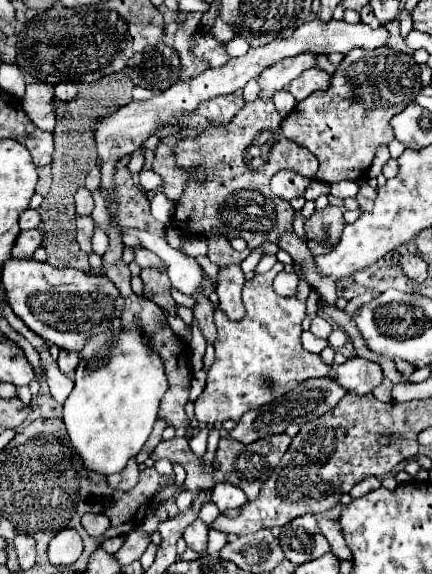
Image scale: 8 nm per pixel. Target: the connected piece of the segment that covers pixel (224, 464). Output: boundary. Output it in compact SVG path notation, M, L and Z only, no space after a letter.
M274 434L274 436L266 436L262 440L256 440L252 444L240 444L232 438L220 438L220 446L216 452L216 460L208 466L202 466L200 458L196 458L186 442L186 438L172 438L172 440L162 440L150 454L152 460L162 460L168 458L172 462L180 462L186 468L186 482L182 486L182 490L190 490L194 494L198 494L200 490L208 490L218 482L230 482L238 488L242 488L248 496L248 500L254 500L264 484L264 480L268 480L268 476L272 474L272 468L276 468L276 464L280 462L280 458L284 456L284 452L290 446L290 436L288 434Z

